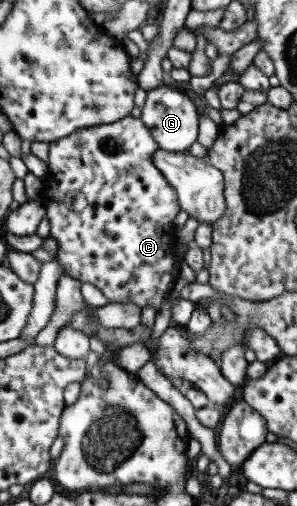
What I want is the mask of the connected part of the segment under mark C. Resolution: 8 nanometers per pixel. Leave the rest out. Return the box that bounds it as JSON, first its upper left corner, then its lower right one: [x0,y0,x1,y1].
[39,115,180,311]

